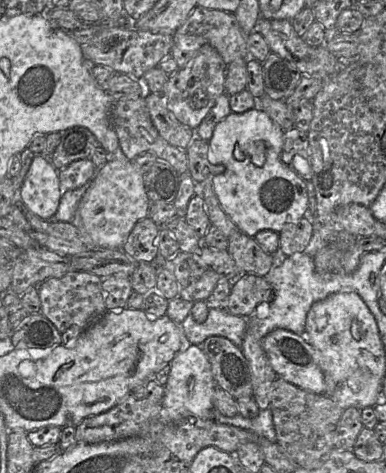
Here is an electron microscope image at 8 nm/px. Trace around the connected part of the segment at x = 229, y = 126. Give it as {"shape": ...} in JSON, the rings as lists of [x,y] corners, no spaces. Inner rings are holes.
{"shape":[[[258,104],[250,110],[244,113],[230,113],[227,117],[216,124],[212,137],[209,140],[208,161],[211,166],[223,165],[225,171],[222,174],[213,175],[211,177],[212,187],[217,196],[223,211],[237,226],[239,231],[246,234],[249,237],[255,237],[255,235],[261,230],[271,230],[276,233],[280,233],[287,224],[295,223],[304,217],[308,211],[308,195],[306,189],[306,183],[295,173],[295,171],[288,165],[281,161],[281,152],[283,148],[283,134],[284,131],[264,112]]]}

